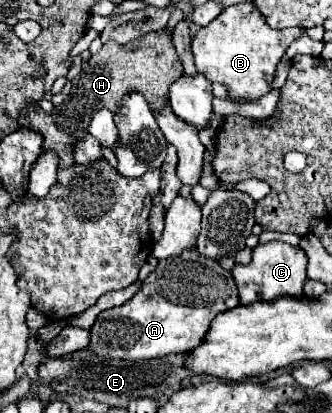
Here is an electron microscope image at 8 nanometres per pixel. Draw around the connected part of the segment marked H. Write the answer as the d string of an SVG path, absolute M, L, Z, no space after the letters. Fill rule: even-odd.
M149 31L135 41L119 45L115 41L103 43L101 51L89 59L89 67L73 79L73 91L69 97L53 107L51 113L45 113L37 105L23 107L23 115L19 115L19 125L29 125L31 129L43 135L43 147L51 149L59 155L59 167L71 167L73 161L73 141L87 133L87 123L91 121L91 111L97 107L107 107L117 113L117 103L129 91L141 91L147 95L151 107L161 107L167 103L167 91L173 79L183 75L181 61L171 43L171 31Z

